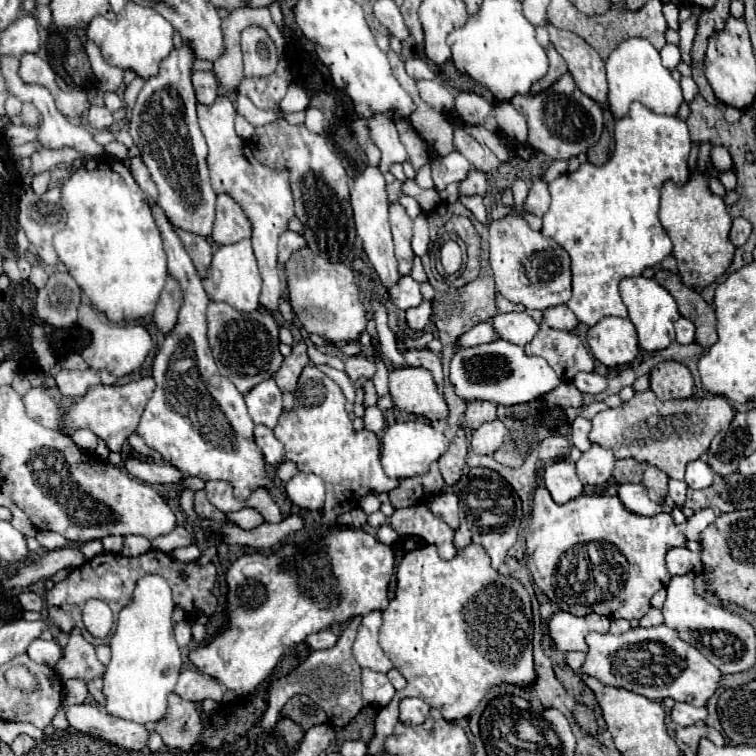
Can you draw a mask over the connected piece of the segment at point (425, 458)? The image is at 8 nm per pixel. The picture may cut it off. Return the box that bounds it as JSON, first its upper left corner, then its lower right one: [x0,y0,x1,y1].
[381,421,449,479]

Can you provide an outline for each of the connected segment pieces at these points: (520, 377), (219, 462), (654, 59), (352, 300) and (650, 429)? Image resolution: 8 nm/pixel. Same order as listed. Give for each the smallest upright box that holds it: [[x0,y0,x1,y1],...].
[[449,341,561,405],[135,205,269,503],[605,39,683,119],[285,247,367,343],[589,389,735,481]]

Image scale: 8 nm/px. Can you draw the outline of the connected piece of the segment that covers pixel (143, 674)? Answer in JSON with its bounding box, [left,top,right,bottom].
[103,575,181,723]

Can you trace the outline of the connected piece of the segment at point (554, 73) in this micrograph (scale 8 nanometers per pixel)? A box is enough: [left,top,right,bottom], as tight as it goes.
[531,45,567,95]

